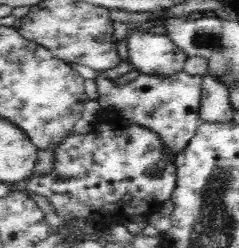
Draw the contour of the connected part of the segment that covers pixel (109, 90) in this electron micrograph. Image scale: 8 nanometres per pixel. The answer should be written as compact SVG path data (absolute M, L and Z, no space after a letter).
M183 70L168 77L142 73L134 80L117 86L101 72L95 78L95 82L99 97L97 101L103 109L116 111L134 124L160 134L162 146L165 147L162 163L166 165L168 162L174 162L188 147L188 142L194 137L200 119L199 109L202 99L200 75L190 75Z

